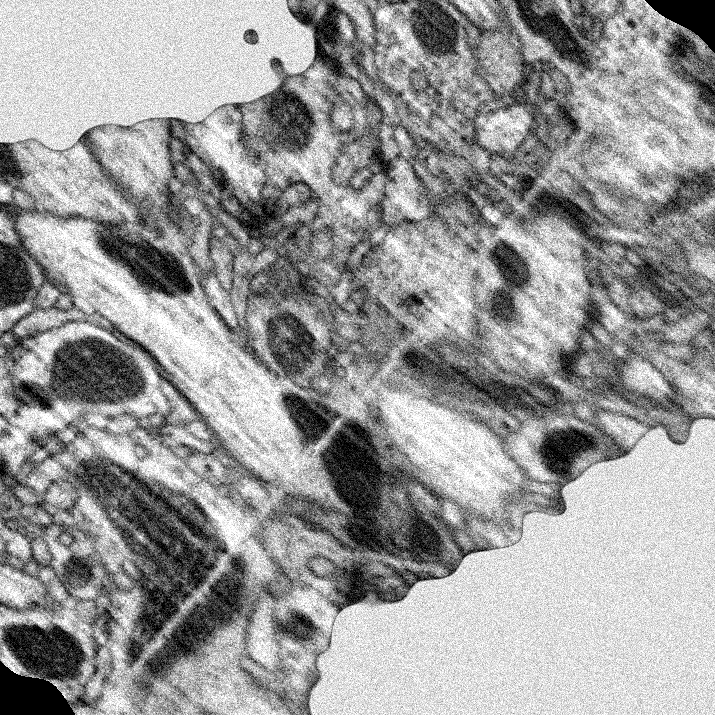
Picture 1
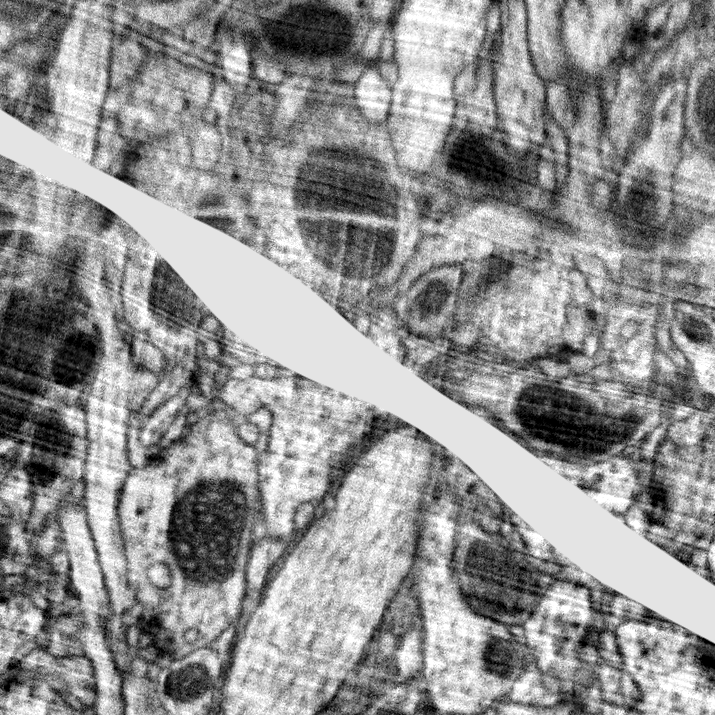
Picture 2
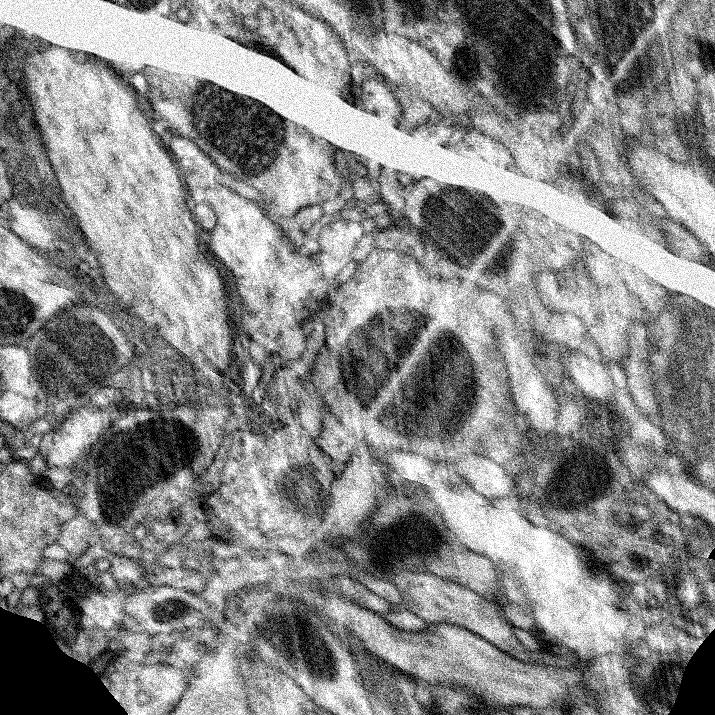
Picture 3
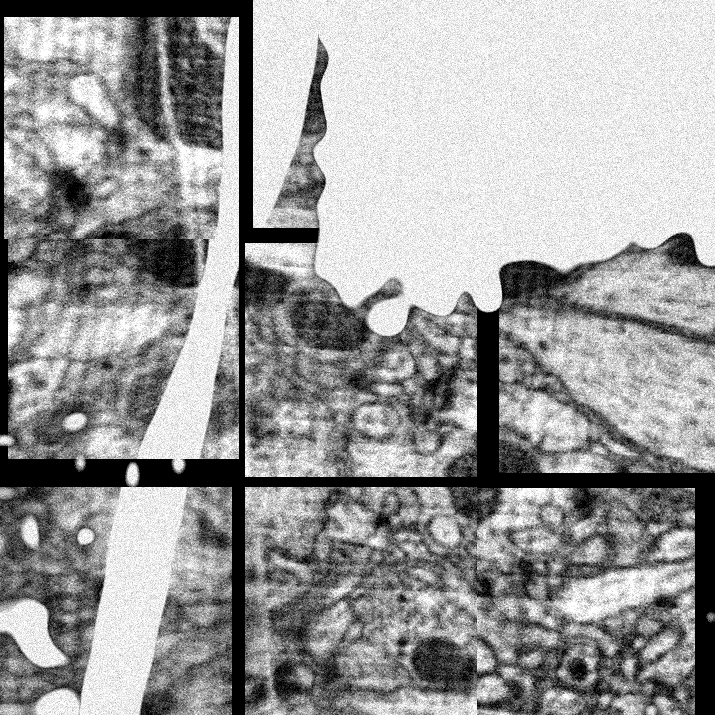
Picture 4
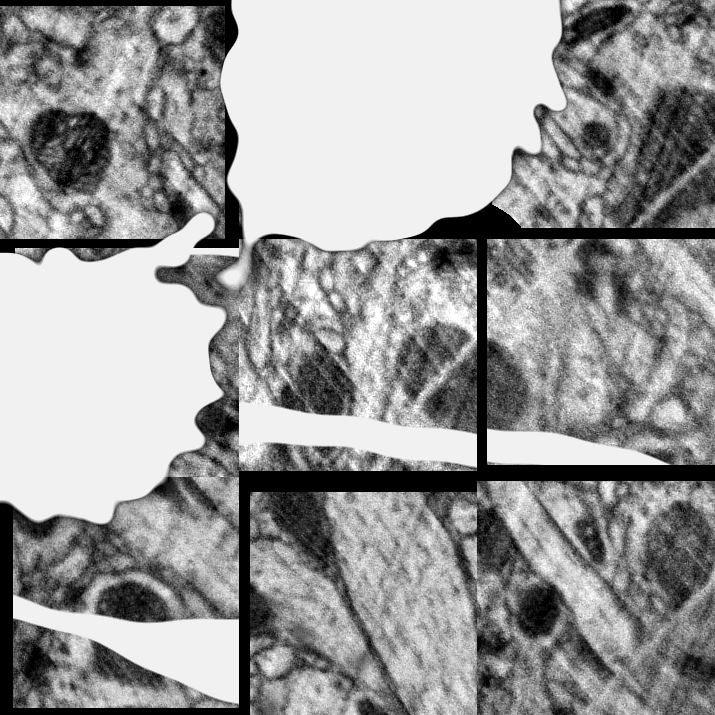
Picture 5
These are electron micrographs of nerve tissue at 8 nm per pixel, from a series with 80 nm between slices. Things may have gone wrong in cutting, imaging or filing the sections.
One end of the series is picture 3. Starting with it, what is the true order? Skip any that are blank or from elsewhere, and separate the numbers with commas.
3, 2, 5, 4, 1

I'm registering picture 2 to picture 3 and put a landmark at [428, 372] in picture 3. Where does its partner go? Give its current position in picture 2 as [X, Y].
[335, 198]

